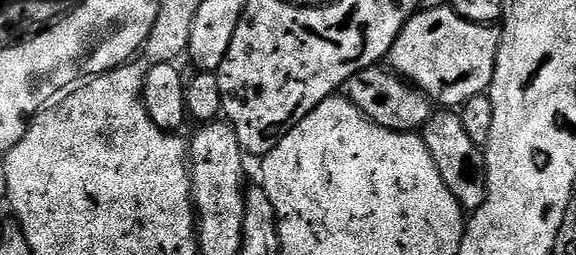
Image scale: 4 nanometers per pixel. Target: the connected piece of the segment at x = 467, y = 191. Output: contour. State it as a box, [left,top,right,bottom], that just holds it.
[420,110,486,213]

